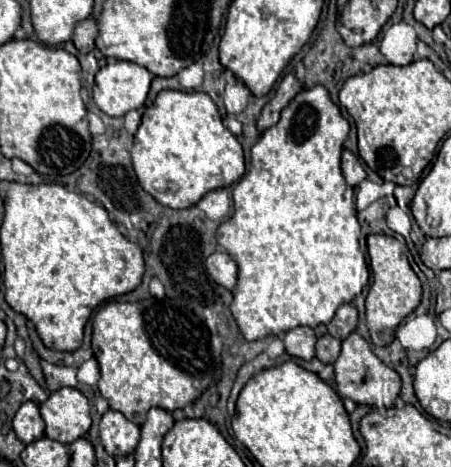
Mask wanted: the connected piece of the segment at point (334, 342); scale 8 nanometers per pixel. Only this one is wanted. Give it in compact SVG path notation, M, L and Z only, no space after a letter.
M326 333L316 341L316 357L322 363L334 363L338 353L340 353L340 339L334 339L332 335Z

